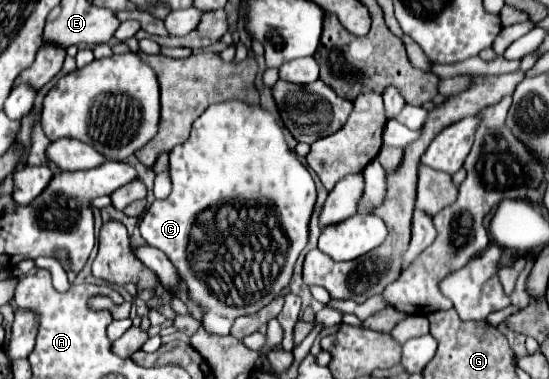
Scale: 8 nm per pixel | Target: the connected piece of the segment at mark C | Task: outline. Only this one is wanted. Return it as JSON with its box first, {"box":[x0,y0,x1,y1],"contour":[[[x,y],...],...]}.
{"box":[140,100,316,336],"contour":[[[238,100],[212,104],[194,122],[190,138],[170,152],[170,178],[170,196],[154,200],[140,220],[142,238],[170,258],[186,284],[188,298],[202,308],[204,328],[210,334],[226,336],[238,316],[258,312],[288,286],[298,254],[308,244],[308,224],[316,202],[314,180],[308,168],[286,146],[284,128],[274,116],[260,106],[250,106]]]}

